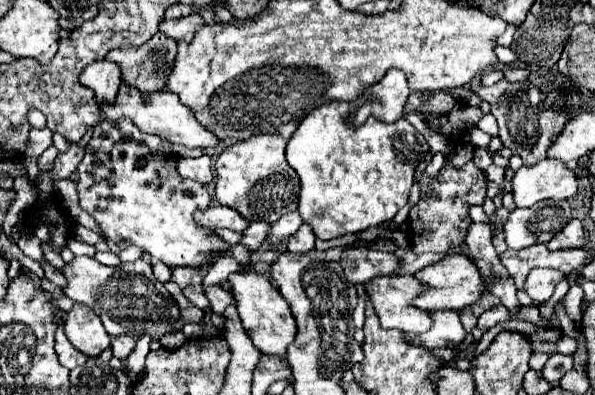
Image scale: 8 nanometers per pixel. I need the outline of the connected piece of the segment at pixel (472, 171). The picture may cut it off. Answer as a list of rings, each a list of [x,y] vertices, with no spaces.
[[[468,161],[460,169],[456,169],[454,165],[444,165],[444,169],[440,169],[440,173],[436,177],[422,173],[420,201],[410,209],[410,217],[408,217],[412,251],[416,255],[426,253],[426,251],[446,255],[450,249],[456,249],[458,253],[468,255],[464,249],[464,239],[466,239],[466,233],[472,223],[468,212],[470,207],[484,203],[486,182],[486,173],[482,169],[478,169],[474,165],[474,161]]]

